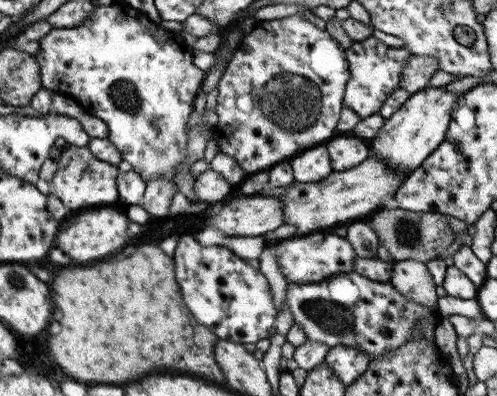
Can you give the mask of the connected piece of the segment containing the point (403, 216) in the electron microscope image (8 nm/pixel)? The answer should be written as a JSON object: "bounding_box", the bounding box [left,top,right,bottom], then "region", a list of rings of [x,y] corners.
{"bounding_box":[367,209,455,263],"region":[[[380,209],[367,222],[377,233],[379,241],[390,252],[394,261],[413,259],[426,263],[440,258],[455,241],[455,235],[447,217],[435,212],[414,212],[404,209]]]}

